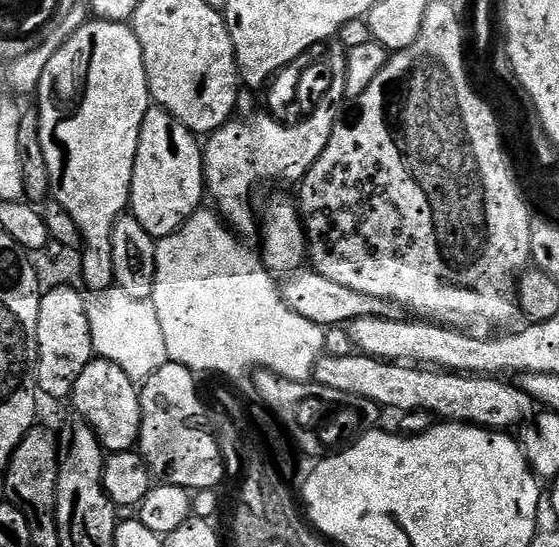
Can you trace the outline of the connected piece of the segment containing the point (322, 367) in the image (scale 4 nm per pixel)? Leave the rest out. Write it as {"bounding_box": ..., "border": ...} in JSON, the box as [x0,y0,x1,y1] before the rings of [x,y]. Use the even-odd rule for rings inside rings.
{"bounding_box":[314,354,537,429],"border":[[[324,354],[315,366],[314,382],[341,393],[365,397],[385,409],[392,407],[396,413],[425,410],[443,421],[473,423],[488,429],[518,428],[532,418],[537,407],[529,393],[522,391],[514,382],[502,383],[503,379],[499,377],[448,373],[442,369],[424,369],[419,365],[404,365],[398,361],[375,359],[372,355],[354,354]]]}

